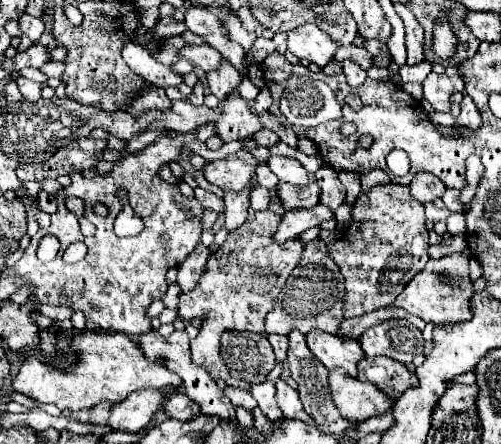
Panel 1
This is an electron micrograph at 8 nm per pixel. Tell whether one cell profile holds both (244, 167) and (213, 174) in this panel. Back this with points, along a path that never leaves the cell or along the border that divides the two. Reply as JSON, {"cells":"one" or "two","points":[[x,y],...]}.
{"cells":"one","points":[[229,176]]}

